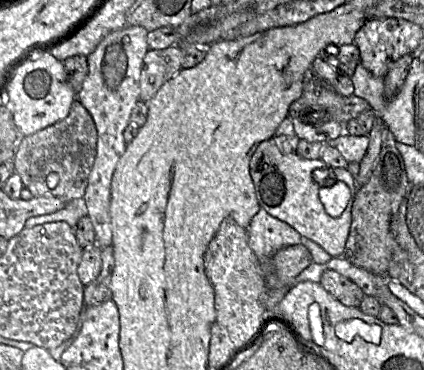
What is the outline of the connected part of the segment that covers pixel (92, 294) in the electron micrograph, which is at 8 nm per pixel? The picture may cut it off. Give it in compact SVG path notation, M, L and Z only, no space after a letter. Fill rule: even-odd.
M103 247L101 251L102 268L97 278L84 286L84 305L92 307L112 299L111 279L114 269L113 247Z

